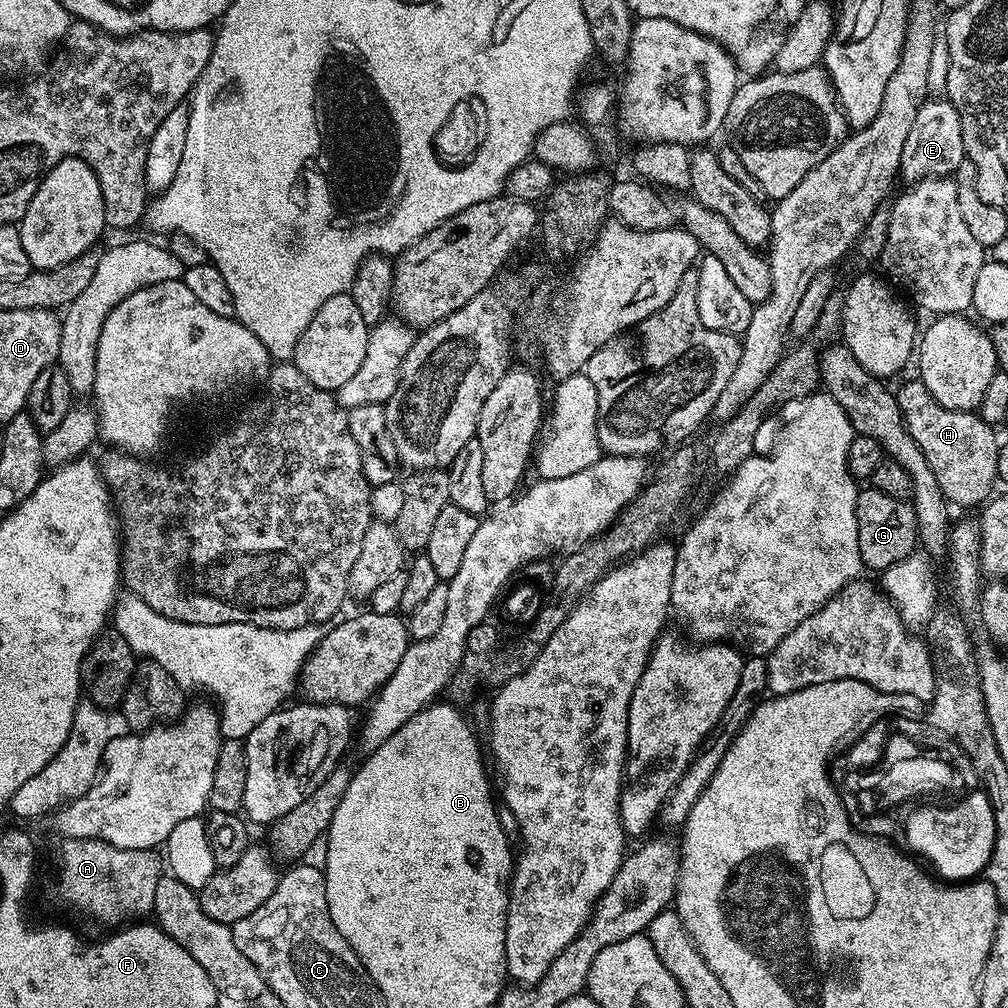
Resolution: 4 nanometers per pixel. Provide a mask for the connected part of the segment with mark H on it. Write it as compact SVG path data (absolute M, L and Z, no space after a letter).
M919 378L906 381L900 389L897 387L894 395L906 430L918 444L918 450L922 450L922 458L926 458L930 470L934 470L934 478L938 478L938 486L942 486L942 494L948 499L949 505L961 504L964 508L972 508L975 504L983 505L993 495L992 487L997 487L998 484L996 471L1001 441L996 440L997 429L987 424L975 411L963 412L942 406Z

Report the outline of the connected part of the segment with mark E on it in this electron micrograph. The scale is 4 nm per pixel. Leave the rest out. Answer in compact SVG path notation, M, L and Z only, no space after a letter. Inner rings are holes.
M947 98L925 100L918 110L918 115L914 117L914 126L910 126L906 146L902 146L899 175L905 176L908 182L925 180L931 176L951 177L965 159L962 122L952 101Z

